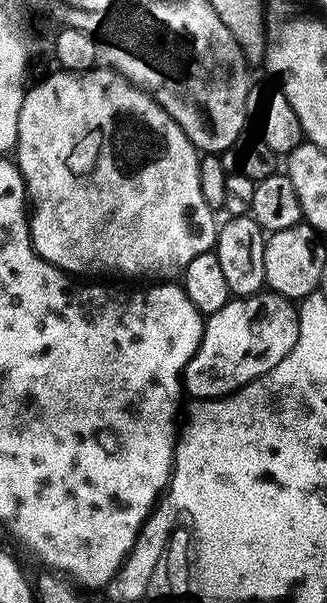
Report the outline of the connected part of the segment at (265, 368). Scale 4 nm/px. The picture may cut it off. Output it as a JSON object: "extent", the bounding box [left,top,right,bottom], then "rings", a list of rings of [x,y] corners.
{"extent":[191,290,300,398],"rings":[[[263,290],[254,296],[229,299],[204,322],[202,342],[191,367],[208,379],[208,388],[216,398],[232,398],[243,388],[272,376],[296,351],[300,318],[298,308],[285,296]]]}

